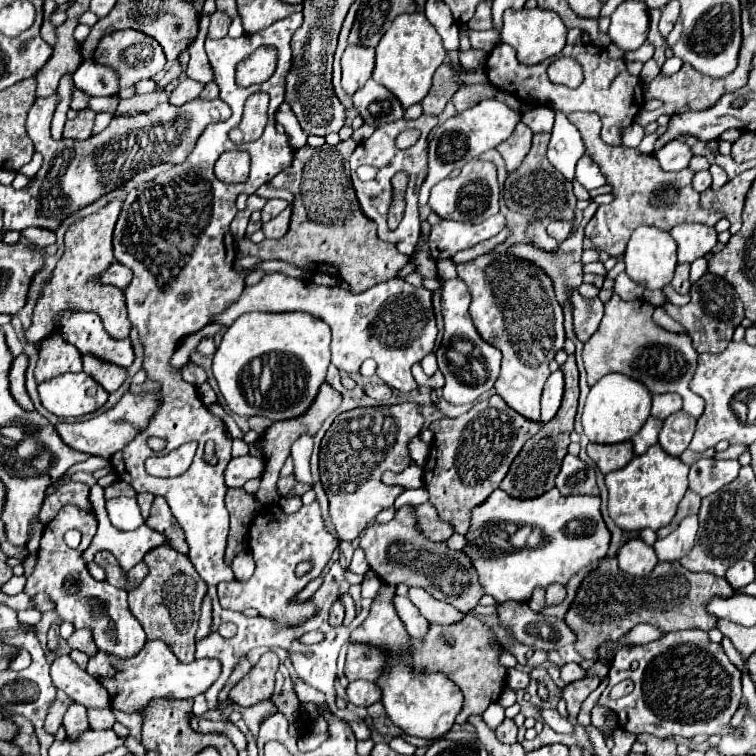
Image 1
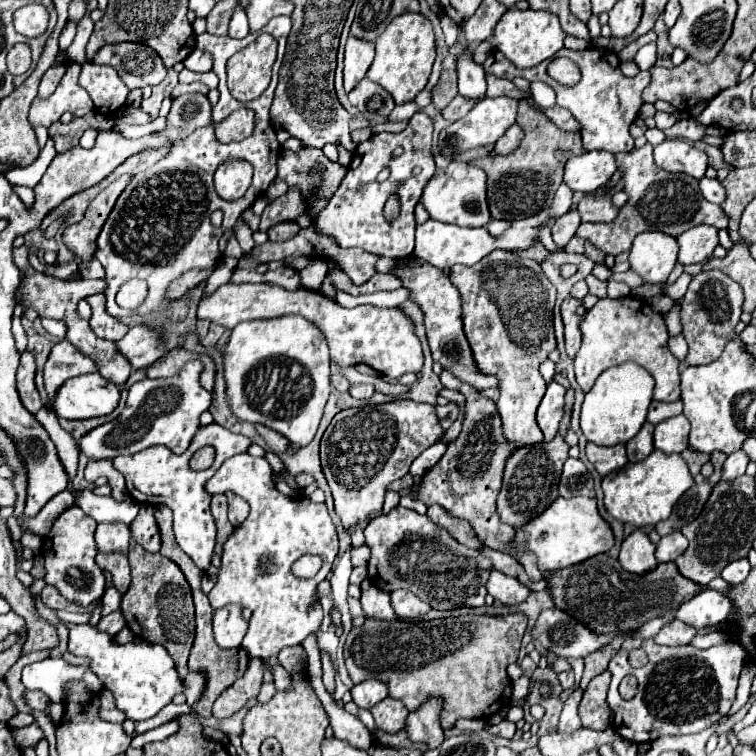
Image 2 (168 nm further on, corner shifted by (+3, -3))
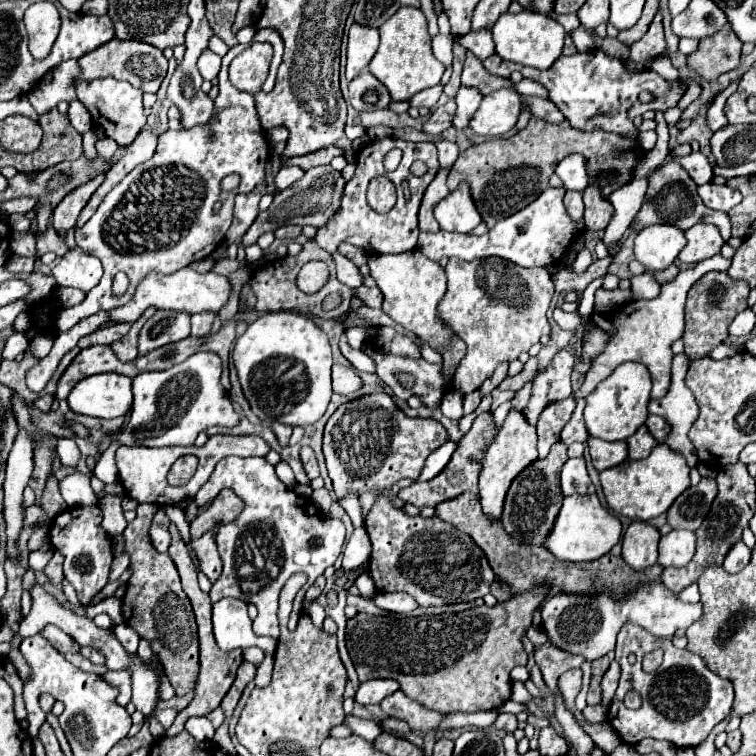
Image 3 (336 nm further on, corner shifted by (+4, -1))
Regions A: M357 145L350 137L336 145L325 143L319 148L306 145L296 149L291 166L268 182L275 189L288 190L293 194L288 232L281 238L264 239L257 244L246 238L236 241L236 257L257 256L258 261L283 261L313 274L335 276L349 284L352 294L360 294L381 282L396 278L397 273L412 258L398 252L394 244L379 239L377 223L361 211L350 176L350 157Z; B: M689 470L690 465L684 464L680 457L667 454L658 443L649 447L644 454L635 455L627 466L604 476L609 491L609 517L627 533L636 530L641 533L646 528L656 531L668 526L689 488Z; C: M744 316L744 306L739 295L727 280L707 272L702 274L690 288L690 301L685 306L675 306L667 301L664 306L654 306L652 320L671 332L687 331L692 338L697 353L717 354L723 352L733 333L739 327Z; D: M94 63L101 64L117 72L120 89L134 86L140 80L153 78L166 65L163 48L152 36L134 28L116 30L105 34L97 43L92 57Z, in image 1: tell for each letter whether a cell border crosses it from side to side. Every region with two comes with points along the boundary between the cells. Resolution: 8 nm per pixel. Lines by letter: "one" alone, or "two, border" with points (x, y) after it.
A: one
B: one
C: two, border (664, 306), (665, 310), (684, 330)
D: one

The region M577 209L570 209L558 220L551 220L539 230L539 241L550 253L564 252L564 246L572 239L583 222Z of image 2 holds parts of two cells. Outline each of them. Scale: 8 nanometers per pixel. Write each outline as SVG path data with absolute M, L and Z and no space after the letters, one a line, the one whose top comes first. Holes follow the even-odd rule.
M570 209L553 222L551 236L558 248L564 248L583 222L577 209Z
M553 220L549 223L546 223L542 228L539 230L539 241L542 242L542 245L546 248L547 251L550 253L559 253L564 252L564 248L558 248L551 236L551 230L553 226Z

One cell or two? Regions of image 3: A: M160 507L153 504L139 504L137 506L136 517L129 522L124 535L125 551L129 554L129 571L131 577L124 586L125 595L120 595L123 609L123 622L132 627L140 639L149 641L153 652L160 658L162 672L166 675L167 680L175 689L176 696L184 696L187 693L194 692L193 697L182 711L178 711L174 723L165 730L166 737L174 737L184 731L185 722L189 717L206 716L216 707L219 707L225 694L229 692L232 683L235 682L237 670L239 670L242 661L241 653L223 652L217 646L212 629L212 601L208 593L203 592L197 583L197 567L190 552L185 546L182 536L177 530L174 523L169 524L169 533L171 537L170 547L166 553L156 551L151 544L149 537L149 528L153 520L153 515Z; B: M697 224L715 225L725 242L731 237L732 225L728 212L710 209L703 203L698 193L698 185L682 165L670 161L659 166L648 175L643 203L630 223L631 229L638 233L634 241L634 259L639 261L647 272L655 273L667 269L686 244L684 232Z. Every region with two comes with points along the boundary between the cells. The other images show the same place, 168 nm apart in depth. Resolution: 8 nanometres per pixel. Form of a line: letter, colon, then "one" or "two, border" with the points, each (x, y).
A: two, border (166, 551), (177, 569), (182, 590), (191, 605), (197, 625), (198, 668), (194, 691)
B: two, border (683, 232), (672, 224), (657, 223), (645, 226), (638, 233)

